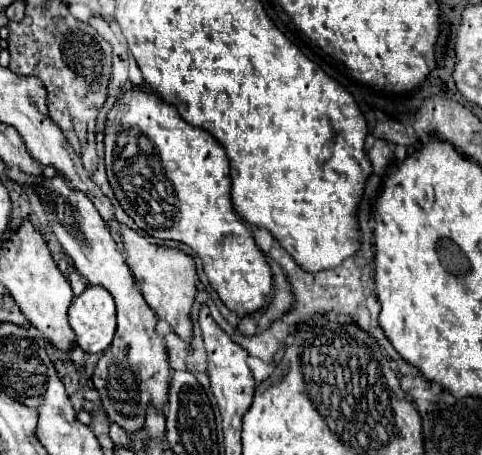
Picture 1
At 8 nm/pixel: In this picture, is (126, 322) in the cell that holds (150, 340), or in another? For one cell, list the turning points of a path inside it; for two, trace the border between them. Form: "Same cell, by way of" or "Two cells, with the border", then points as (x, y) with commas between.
Same cell, by way of (146, 342)

